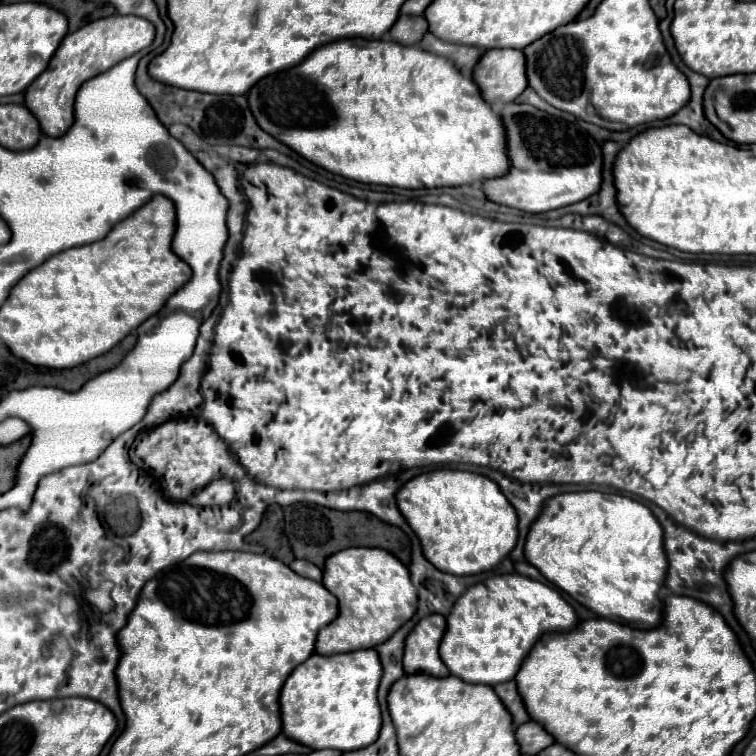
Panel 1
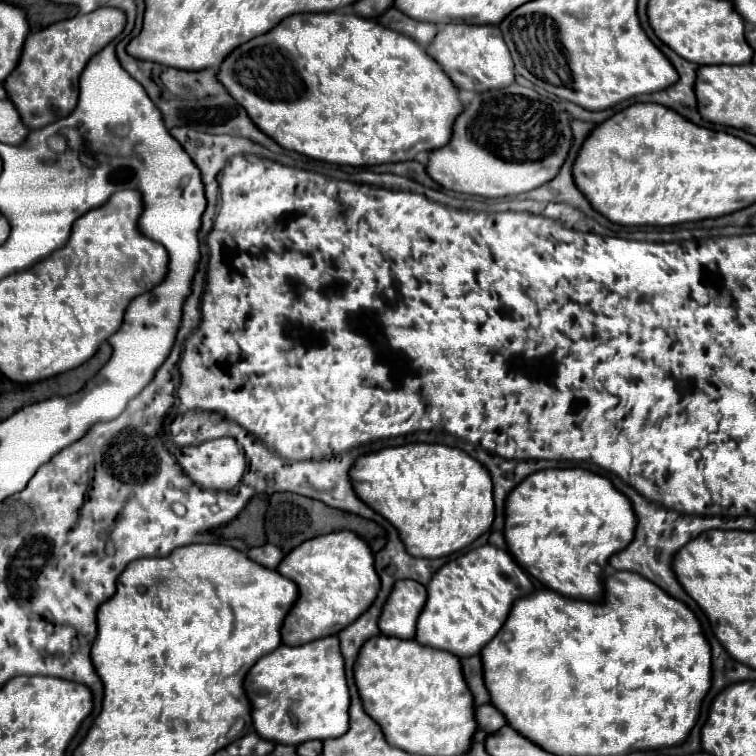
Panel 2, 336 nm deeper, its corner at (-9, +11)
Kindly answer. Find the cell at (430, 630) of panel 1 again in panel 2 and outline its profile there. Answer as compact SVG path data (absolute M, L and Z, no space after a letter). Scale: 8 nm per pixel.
M399 581L393 585L393 593L389 595L385 609L379 617L379 629L383 635L413 639L417 617L427 601L425 585L417 581Z

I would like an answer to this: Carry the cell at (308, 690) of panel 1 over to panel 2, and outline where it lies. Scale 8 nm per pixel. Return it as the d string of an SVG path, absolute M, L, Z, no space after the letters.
M335 635L299 647L279 645L249 669L243 687L253 709L253 729L267 741L299 745L309 739L341 737L349 729L349 689Z

